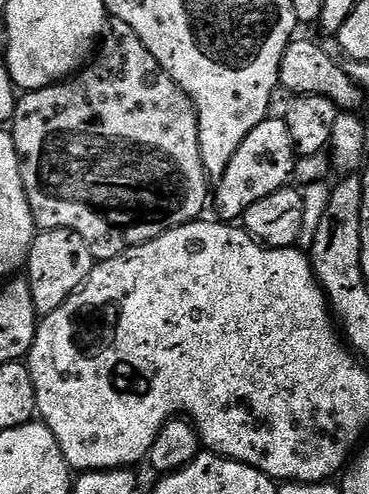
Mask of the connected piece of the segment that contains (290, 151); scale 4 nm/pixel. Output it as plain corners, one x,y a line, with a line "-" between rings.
268,118
253,126
253,130
249,130
249,138
237,146
237,154
233,154
225,174
214,185
214,215
223,222
238,221
247,213
249,206
253,206
253,202
261,202
261,198
269,198
269,194
288,187
295,175
296,159
297,153
286,119

